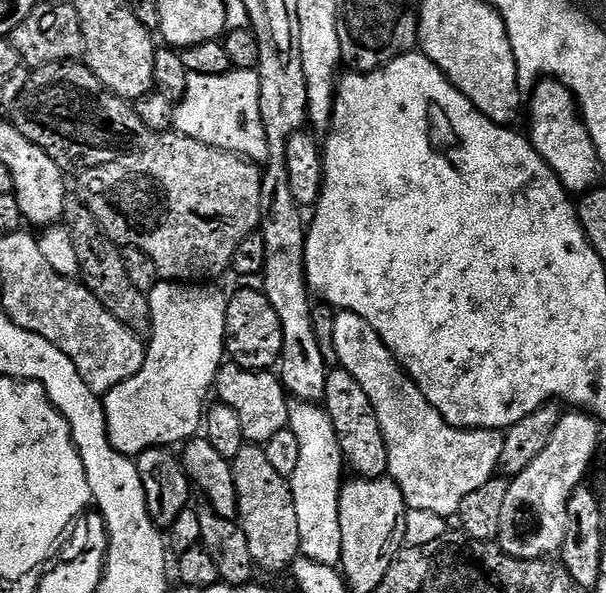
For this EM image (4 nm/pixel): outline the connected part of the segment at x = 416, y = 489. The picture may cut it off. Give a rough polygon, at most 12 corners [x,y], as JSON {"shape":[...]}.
{"shape":[[363,316],[333,350],[359,380],[406,507],[456,515],[502,435],[443,420]]}

